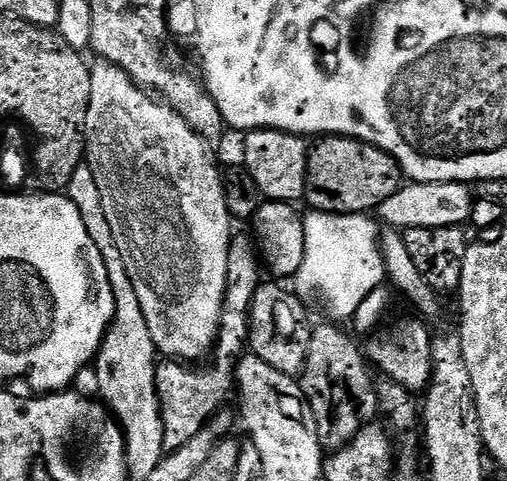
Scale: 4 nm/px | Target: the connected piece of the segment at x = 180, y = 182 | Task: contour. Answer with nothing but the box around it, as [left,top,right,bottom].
[85,62,233,361]

